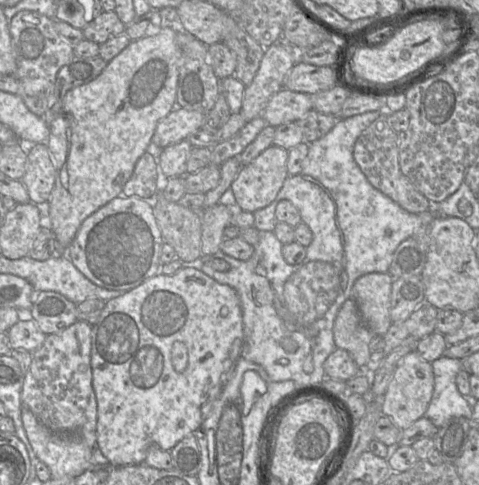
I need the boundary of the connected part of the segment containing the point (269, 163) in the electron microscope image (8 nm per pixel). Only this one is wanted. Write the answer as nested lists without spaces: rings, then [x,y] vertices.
[[[272,145],[248,165],[241,167],[230,186],[236,199],[236,205],[240,210],[254,213],[267,207],[275,200],[284,181],[289,176],[287,171],[288,151]]]

